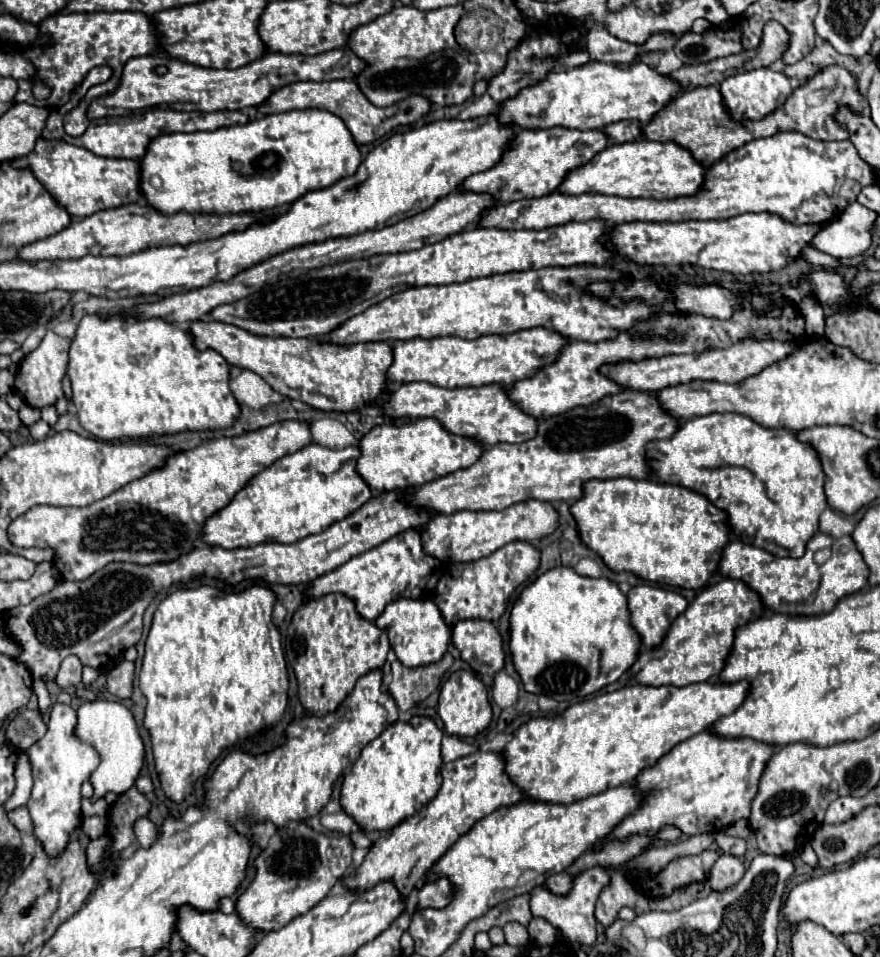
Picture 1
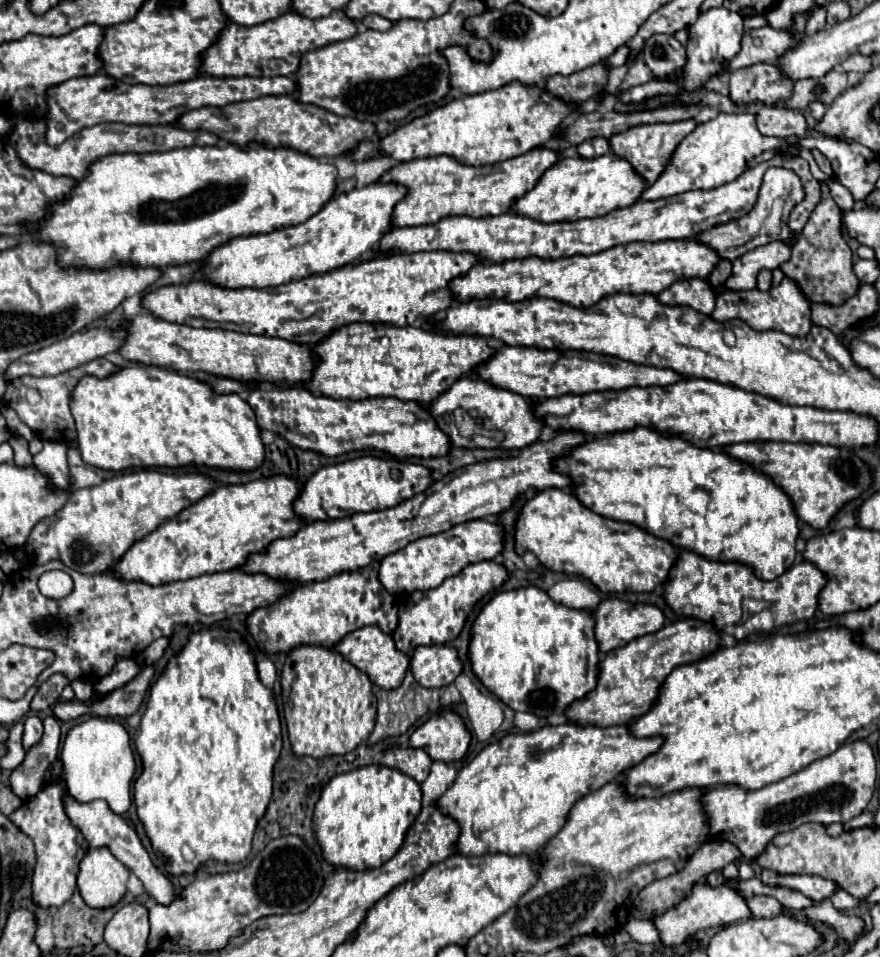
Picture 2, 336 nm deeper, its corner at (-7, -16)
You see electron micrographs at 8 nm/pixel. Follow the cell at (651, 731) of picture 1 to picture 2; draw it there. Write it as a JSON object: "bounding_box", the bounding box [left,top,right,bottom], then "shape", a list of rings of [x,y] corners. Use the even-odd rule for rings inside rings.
{"bounding_box":[438,724,664,856],"shape":[[[562,724],[562,726],[542,726],[542,728],[534,730],[534,732],[508,734],[508,736],[504,736],[502,740],[498,740],[498,742],[486,746],[470,764],[466,764],[466,766],[460,770],[456,782],[446,790],[446,794],[442,794],[442,796],[438,798],[438,804],[440,804],[440,808],[442,808],[446,814],[450,814],[452,818],[456,818],[456,820],[460,822],[460,826],[462,826],[462,834],[460,834],[460,842],[458,842],[458,852],[460,852],[460,854],[466,854],[466,856],[482,856],[482,854],[488,854],[488,852],[534,854],[534,852],[538,852],[538,848],[542,848],[542,844],[546,844],[546,840],[550,840],[550,836],[554,836],[554,832],[560,832],[560,830],[562,830],[562,824],[566,824],[566,812],[570,812],[570,808],[574,808],[574,804],[576,804],[582,796],[586,796],[586,794],[590,794],[590,792],[602,788],[604,784],[616,780],[618,774],[622,774],[622,772],[626,772],[626,770],[638,766],[646,756],[652,756],[654,752],[658,752],[662,744],[664,744],[664,738],[662,738],[662,736],[638,738],[638,736],[634,736],[634,734],[630,732],[628,726],[608,726],[608,728],[600,728],[600,726],[590,726],[590,724],[588,724],[588,726],[582,726],[582,724]]]}

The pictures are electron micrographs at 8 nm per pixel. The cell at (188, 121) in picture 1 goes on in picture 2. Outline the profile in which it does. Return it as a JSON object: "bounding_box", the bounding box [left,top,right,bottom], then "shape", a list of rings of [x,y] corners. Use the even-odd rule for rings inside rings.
{"bounding_box":[12,118,220,180],"shape":[[[36,118],[22,120],[14,126],[12,132],[12,146],[16,148],[20,160],[36,170],[48,172],[52,176],[70,176],[76,180],[82,180],[86,172],[90,170],[90,164],[94,160],[100,160],[102,156],[118,154],[118,152],[166,152],[174,148],[184,148],[184,146],[216,146],[220,138],[212,132],[206,130],[184,130],[178,126],[128,126],[128,124],[116,124],[116,122],[106,122],[98,124],[92,128],[84,128],[72,138],[68,138],[60,146],[50,146],[46,144],[46,124],[36,122]]]}

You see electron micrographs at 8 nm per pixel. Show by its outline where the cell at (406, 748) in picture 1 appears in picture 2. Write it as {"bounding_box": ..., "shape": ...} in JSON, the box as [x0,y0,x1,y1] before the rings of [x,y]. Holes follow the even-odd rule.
{"bounding_box":[314,764,422,870],"shape":[[[370,764],[338,774],[326,784],[314,810],[314,830],[330,864],[350,870],[378,868],[402,848],[402,840],[414,826],[420,808],[422,790],[414,778],[396,768]]]}

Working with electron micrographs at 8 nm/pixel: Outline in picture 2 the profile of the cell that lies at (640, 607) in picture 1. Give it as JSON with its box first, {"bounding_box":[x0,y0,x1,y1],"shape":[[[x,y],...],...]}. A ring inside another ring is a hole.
{"bounding_box":[594,598,664,654],"shape":[[[618,598],[602,600],[594,610],[596,618],[596,640],[600,652],[606,654],[622,644],[658,632],[664,626],[664,614],[660,608],[650,604],[630,604]]]}

